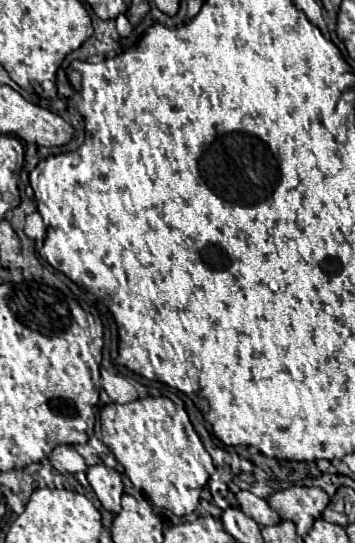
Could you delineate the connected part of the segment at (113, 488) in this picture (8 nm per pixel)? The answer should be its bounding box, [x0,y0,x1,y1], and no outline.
[86,465,124,515]

